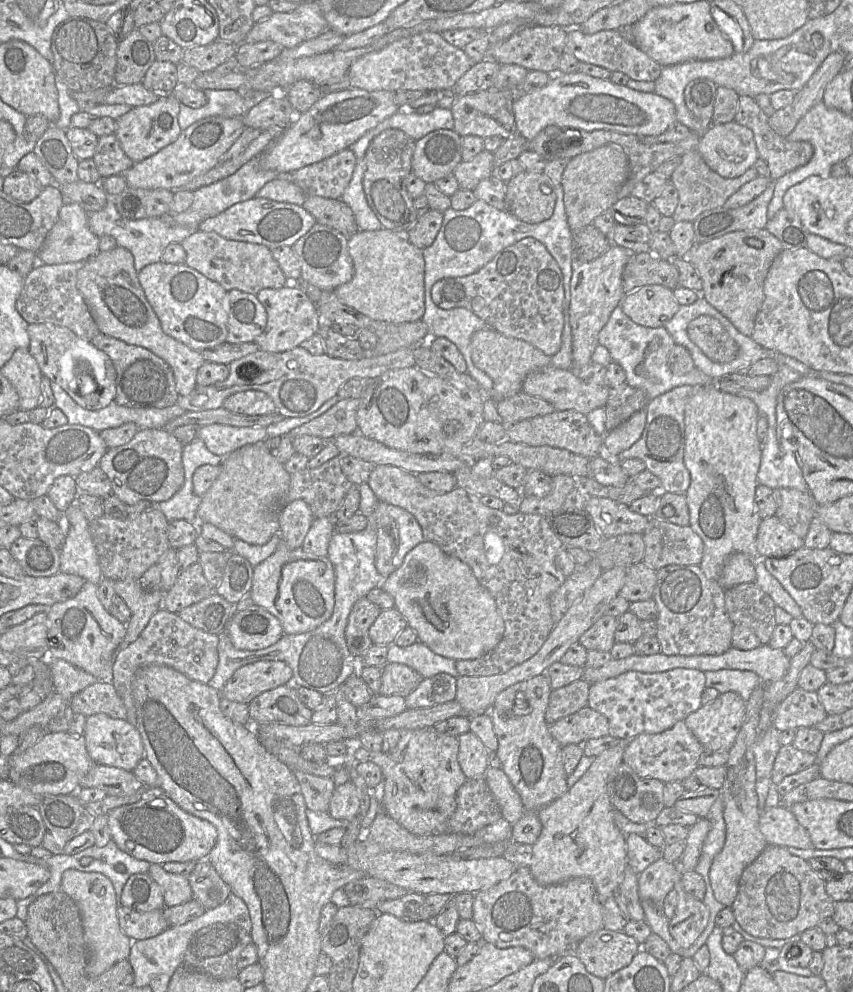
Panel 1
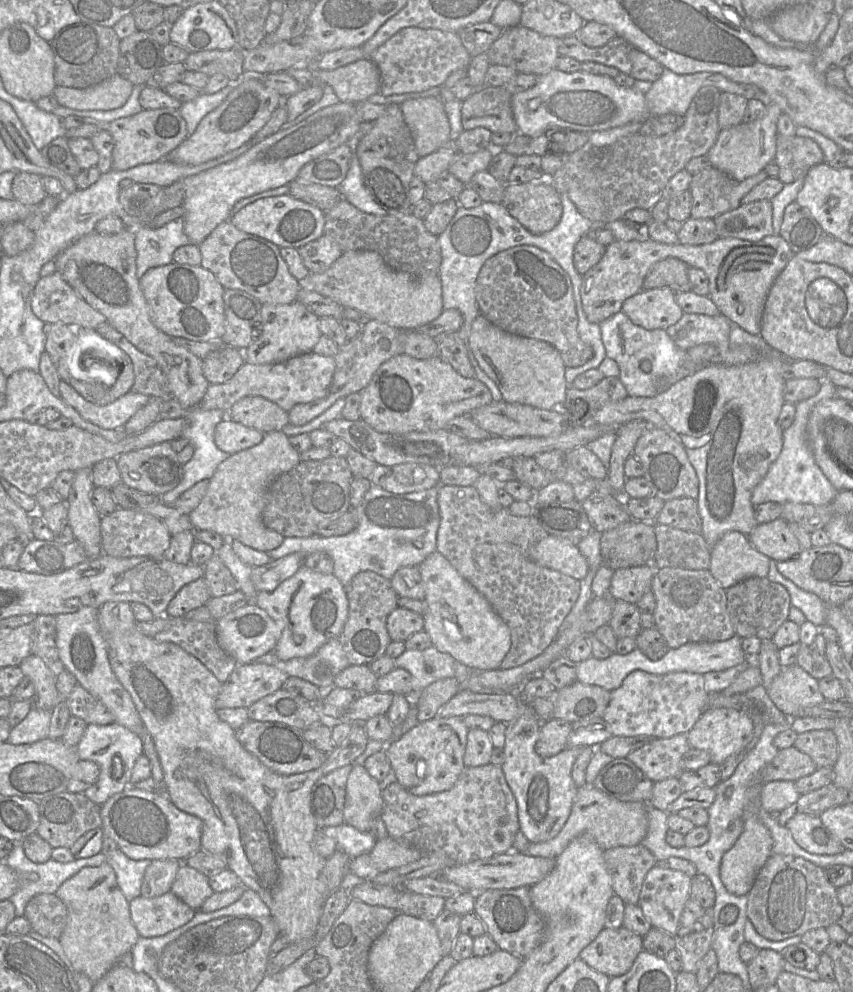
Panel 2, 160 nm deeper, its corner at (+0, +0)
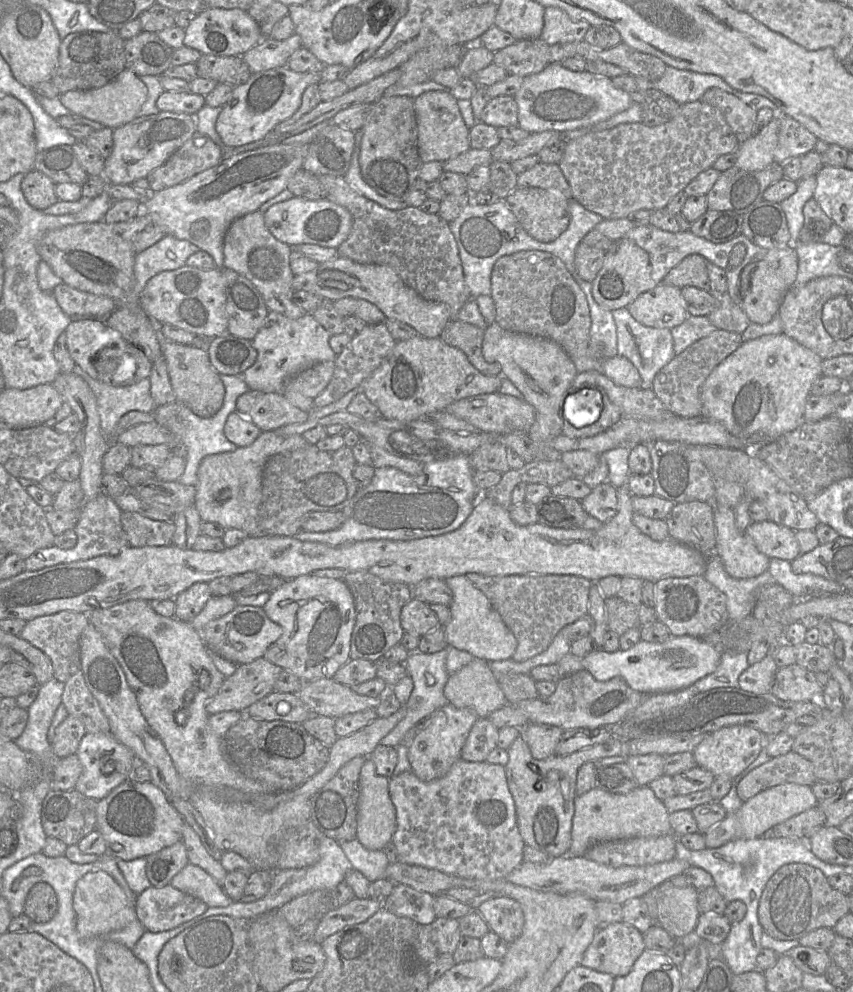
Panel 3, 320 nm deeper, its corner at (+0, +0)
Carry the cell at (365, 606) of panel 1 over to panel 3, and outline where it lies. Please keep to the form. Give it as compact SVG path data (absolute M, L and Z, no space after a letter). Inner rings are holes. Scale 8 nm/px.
M366 571L346 572L343 578L350 589L356 610L356 622L352 631L350 659L378 662L393 646L401 642L405 632L401 627L402 608L412 599L412 587L398 582L388 582Z

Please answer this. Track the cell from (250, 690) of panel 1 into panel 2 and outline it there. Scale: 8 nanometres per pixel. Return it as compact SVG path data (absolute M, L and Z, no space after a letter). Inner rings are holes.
M251 662L238 664L222 683L215 706L248 708L257 700L280 689L289 675L273 665Z

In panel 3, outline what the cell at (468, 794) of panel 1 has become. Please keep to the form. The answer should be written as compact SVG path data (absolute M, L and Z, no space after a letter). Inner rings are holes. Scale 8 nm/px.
M460 758L445 776L428 782L420 780L412 771L407 771L390 778L389 795L396 810L397 826L392 842L399 862L467 879L494 880L505 878L524 861L525 842L518 828L506 769L501 764L469 762Z

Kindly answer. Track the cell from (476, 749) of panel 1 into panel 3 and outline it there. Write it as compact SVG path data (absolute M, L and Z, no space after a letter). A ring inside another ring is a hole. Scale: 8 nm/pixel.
M478 718L462 748L461 759L469 762L486 761L489 753L497 747L498 731L488 718Z

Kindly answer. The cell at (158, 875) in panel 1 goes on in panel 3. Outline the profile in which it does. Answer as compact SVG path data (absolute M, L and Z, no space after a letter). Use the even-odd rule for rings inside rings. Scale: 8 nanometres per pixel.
M190 863L178 872L169 884L202 900L208 907L226 907L232 902L222 886L210 874Z

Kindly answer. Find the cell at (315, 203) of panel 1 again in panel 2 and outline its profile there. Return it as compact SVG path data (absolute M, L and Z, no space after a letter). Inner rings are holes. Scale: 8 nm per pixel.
M296 180L288 185L289 194L292 197L315 206L324 212L331 209L342 199L338 188L310 182L299 182Z

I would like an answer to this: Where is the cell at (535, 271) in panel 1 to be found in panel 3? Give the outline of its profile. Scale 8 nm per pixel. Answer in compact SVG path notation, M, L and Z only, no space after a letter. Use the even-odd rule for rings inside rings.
M525 250L519 251L510 255L505 255L499 258L492 269L491 273L491 298L493 299L495 305L495 322L502 328L521 334L527 334L532 336L539 336L547 338L558 343L566 353L572 357L592 357L595 355L600 355L604 350L604 345L601 341L591 341L590 338L590 327L591 327L591 317L590 310L586 296L577 282L574 280L573 276L567 270L565 264L557 256L553 255L550 252L541 251L541 250Z

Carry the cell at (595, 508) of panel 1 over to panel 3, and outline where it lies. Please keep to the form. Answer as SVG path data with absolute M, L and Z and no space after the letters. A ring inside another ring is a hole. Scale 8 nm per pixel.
M605 481L594 488L581 503L589 516L604 524L618 512L617 489L609 481Z

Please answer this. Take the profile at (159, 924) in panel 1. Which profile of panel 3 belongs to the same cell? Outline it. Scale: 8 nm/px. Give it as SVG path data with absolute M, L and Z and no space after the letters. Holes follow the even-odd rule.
M170 884L147 888L136 897L134 907L136 918L149 932L174 929L200 916L208 909L202 900Z

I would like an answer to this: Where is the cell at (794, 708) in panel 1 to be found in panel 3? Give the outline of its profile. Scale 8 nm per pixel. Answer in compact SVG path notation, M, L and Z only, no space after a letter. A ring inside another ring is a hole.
M797 663L778 668L770 692L783 701L820 701L823 687L816 678L816 673L798 665Z

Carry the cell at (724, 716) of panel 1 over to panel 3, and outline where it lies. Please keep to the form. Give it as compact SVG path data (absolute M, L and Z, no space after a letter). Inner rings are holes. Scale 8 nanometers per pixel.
M729 726L708 733L693 750L693 754L697 765L713 773L715 777L726 775L734 779L757 759L765 743L766 737L753 727Z

